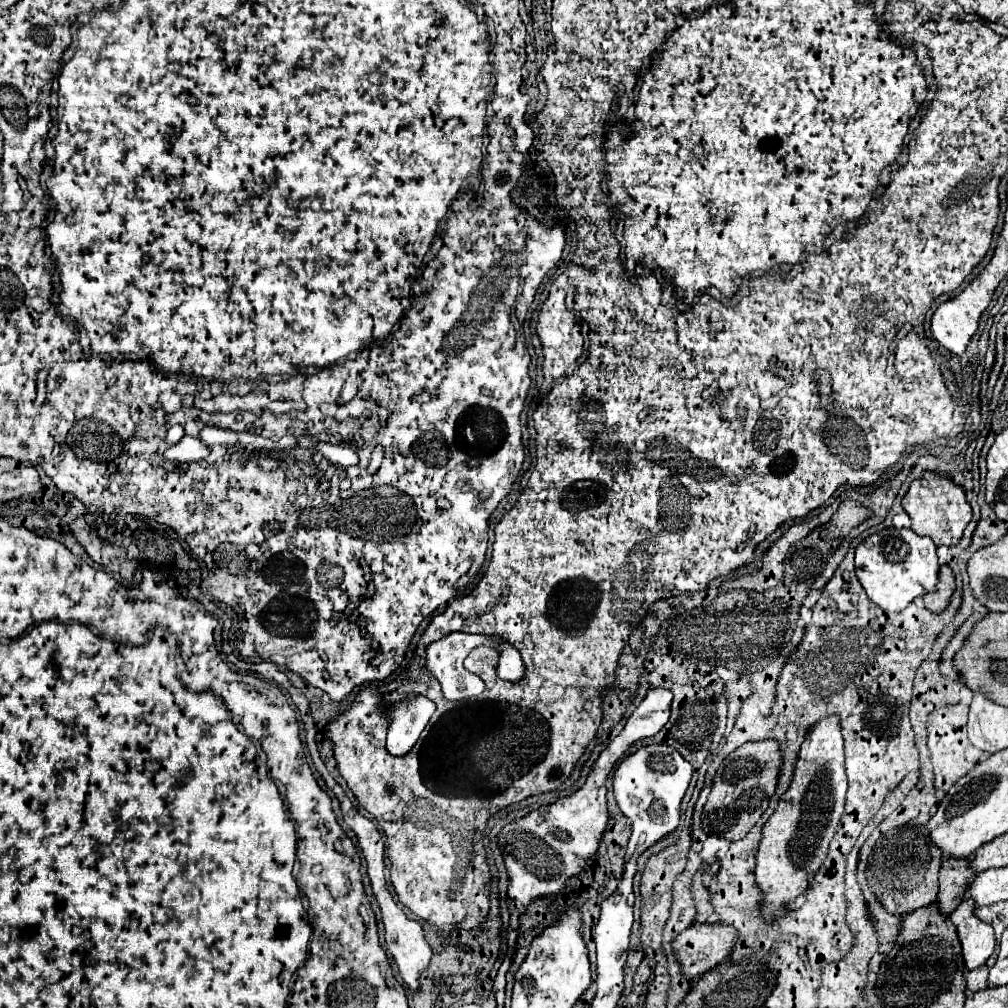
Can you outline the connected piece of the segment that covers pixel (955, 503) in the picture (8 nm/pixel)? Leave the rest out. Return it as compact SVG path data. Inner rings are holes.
M926 470L922 478L918 478L910 484L908 492L902 498L902 508L912 520L910 528L920 536L930 536L936 546L958 544L966 524L972 518L972 508L966 502L964 488L954 484L952 478L948 478L944 474L930 472L930 470Z

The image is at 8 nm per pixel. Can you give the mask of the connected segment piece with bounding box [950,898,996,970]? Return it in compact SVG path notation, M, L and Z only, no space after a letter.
M964 898L964 902L960 902L960 906L950 914L950 920L956 926L962 944L964 966L968 970L982 966L990 958L996 946L992 926L980 922L974 916L974 902L970 898Z

